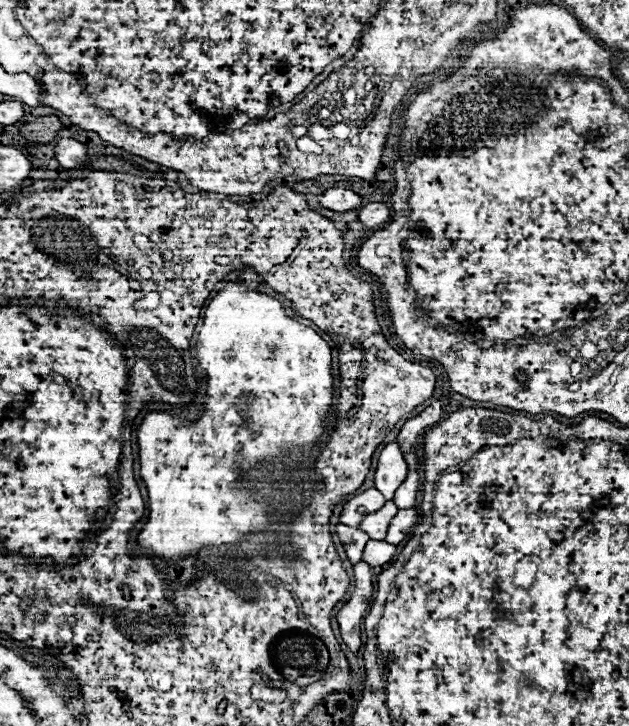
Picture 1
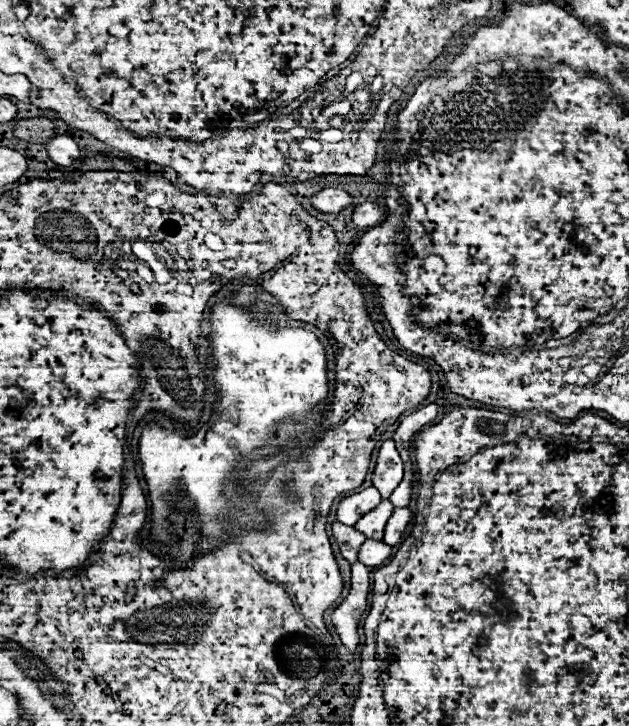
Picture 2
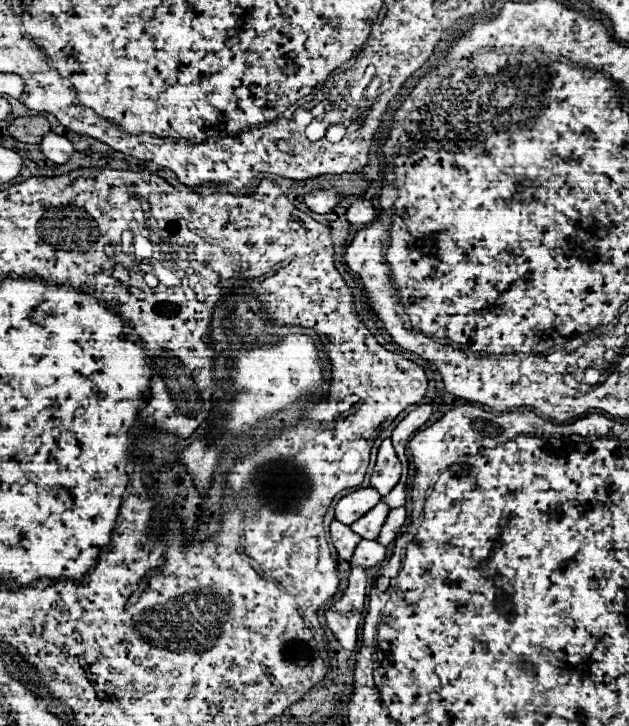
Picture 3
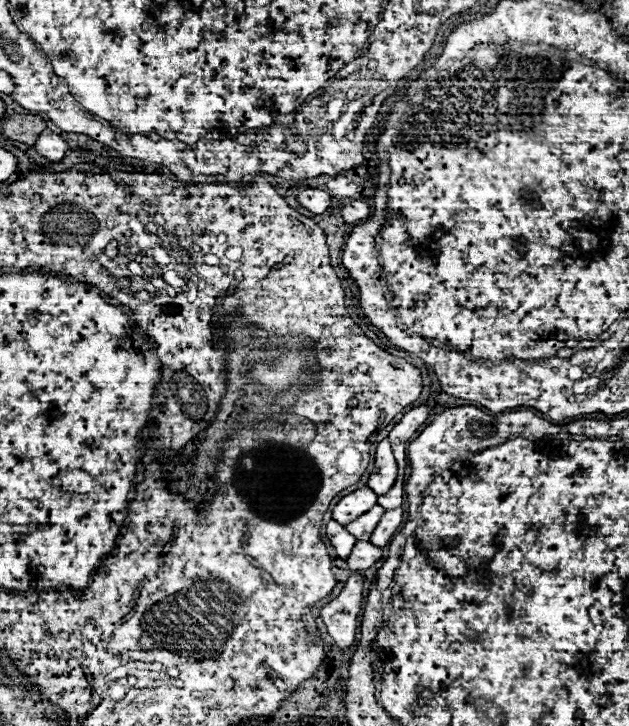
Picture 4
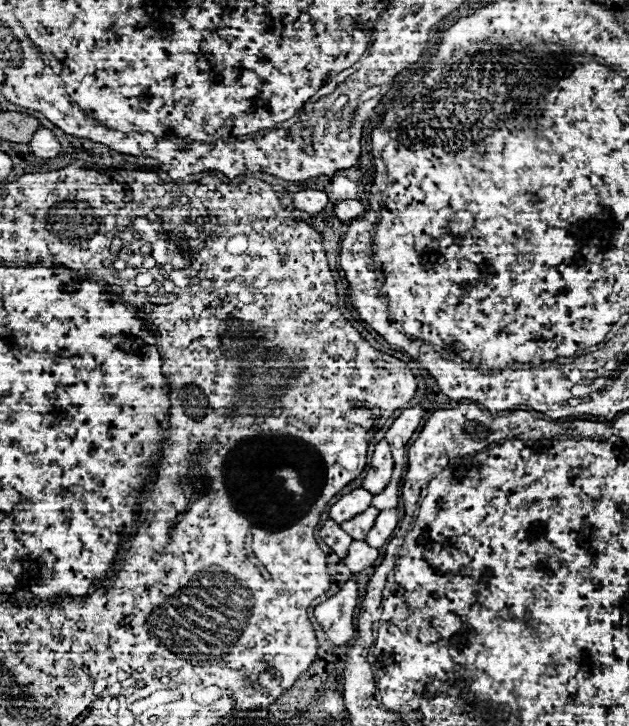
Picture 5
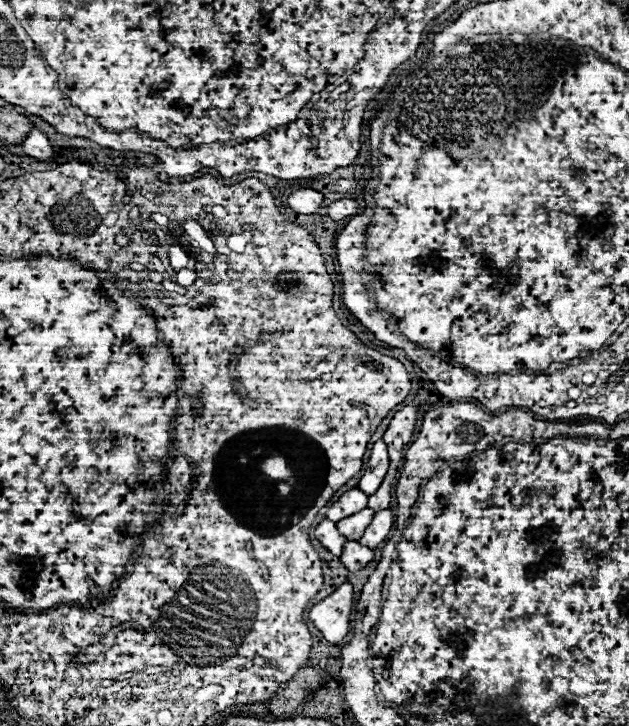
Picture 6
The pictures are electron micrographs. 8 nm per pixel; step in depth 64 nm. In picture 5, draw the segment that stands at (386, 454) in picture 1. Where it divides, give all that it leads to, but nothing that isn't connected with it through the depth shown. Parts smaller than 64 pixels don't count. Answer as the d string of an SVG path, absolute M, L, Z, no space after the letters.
M380 440L376 444L372 464L370 464L370 470L368 470L368 476L362 484L362 488L366 488L372 494L382 492L392 478L392 470L394 470L394 460L390 454L390 446L386 440Z

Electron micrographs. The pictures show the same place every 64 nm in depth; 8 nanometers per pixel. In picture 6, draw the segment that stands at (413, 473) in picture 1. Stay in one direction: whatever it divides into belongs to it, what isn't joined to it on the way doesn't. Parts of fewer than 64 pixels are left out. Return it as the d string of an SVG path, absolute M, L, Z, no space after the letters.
M384 482L378 488L378 492L368 498L368 508L374 508L374 510L390 508L392 506L392 486L394 486L394 482Z

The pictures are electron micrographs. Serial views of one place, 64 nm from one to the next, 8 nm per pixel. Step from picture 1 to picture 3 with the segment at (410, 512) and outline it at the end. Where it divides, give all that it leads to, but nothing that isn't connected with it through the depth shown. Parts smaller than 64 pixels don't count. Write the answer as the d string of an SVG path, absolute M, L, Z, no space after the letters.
M394 508L394 510L390 510L390 514L388 514L388 518L386 518L386 522L384 522L382 530L380 530L378 542L384 544L384 546L390 546L398 538L398 534L402 532L402 528L406 524L406 518L408 518L406 508Z

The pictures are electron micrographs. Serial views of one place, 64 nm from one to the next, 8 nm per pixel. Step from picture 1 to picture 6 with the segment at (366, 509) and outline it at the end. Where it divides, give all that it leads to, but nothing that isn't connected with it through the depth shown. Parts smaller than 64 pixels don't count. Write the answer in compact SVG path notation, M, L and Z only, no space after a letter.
M354 488L354 490L348 490L344 492L330 508L328 508L328 514L326 518L332 520L332 522L340 522L360 510L364 510L368 504L368 494L364 494L362 490Z

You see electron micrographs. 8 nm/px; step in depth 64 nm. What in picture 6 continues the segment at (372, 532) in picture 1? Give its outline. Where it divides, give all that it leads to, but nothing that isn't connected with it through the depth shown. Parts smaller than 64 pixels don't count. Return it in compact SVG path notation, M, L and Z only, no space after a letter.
M364 508L362 512L356 512L352 518L346 518L346 520L342 520L342 522L338 522L336 526L338 526L338 530L340 530L348 540L358 540L358 536L362 536L366 524L374 518L372 514L374 514L374 510Z

